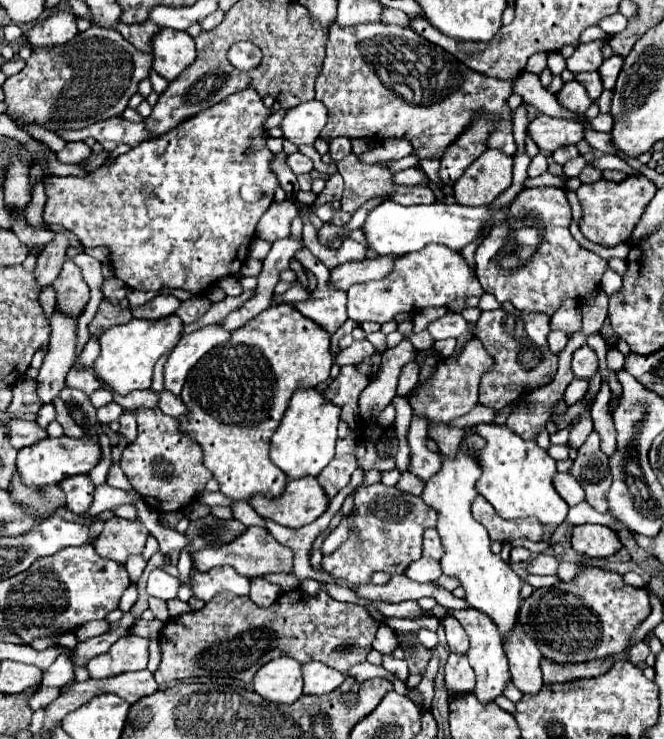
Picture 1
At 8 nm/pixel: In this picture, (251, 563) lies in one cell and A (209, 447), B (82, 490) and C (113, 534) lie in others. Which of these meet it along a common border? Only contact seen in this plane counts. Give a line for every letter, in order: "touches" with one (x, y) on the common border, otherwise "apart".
A: apart
B: apart
C: apart

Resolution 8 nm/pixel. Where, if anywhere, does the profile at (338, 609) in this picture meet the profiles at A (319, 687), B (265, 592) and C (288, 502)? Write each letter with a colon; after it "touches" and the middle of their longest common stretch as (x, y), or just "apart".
A: touches (326, 665)
B: touches (263, 607)
C: apart

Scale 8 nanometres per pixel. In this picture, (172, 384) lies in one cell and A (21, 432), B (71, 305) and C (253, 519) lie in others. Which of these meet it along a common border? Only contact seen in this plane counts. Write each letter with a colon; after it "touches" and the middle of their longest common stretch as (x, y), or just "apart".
A: apart
B: apart
C: apart

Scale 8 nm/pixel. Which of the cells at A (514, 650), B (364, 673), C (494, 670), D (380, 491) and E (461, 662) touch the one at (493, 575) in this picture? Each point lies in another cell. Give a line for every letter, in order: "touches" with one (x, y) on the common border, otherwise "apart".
A: touches (512, 630)
B: apart
C: touches (490, 619)
D: touches (431, 507)
E: apart

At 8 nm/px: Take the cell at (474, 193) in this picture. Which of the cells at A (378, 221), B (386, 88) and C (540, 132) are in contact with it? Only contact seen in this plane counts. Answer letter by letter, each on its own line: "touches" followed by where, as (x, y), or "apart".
A: touches (472, 206)
B: touches (501, 150)
C: apart

